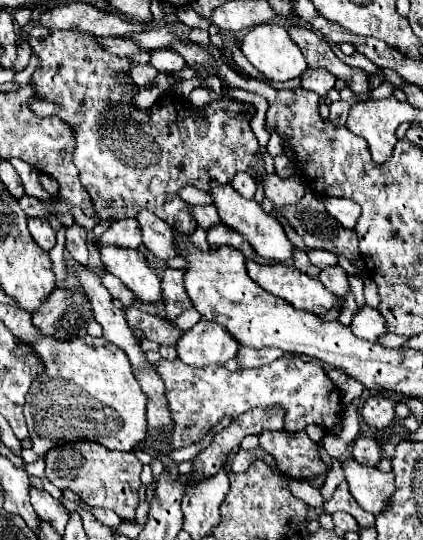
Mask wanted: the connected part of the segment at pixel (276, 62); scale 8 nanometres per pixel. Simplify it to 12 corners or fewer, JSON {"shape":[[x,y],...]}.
{"shape":[[276,22],[254,26],[242,52],[270,80],[308,68],[300,48]]}

